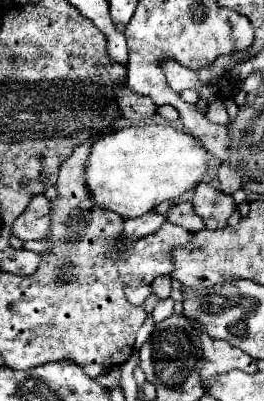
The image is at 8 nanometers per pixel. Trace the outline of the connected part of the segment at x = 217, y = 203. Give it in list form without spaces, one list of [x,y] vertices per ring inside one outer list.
[[[207,183],[197,185],[195,197],[193,197],[193,207],[195,207],[195,213],[205,221],[205,227],[215,229],[215,231],[227,227],[227,219],[237,209],[231,195],[225,195]]]

